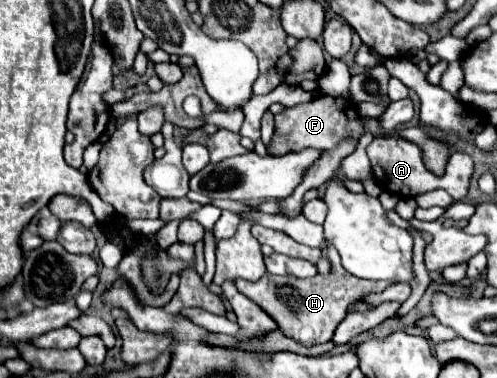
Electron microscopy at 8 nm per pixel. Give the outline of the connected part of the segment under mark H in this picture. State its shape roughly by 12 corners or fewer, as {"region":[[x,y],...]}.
{"region":[[331,271],[235,279],[243,295],[307,347],[331,341],[353,303],[387,281]]}

